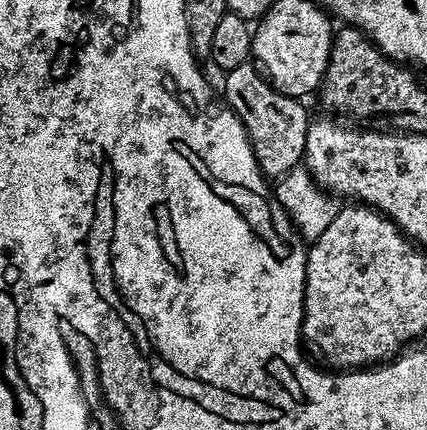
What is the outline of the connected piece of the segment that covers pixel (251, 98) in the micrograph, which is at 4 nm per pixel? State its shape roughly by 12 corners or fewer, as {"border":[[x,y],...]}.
{"border":[[253,63],[223,100],[266,178],[298,168],[311,114]]}

